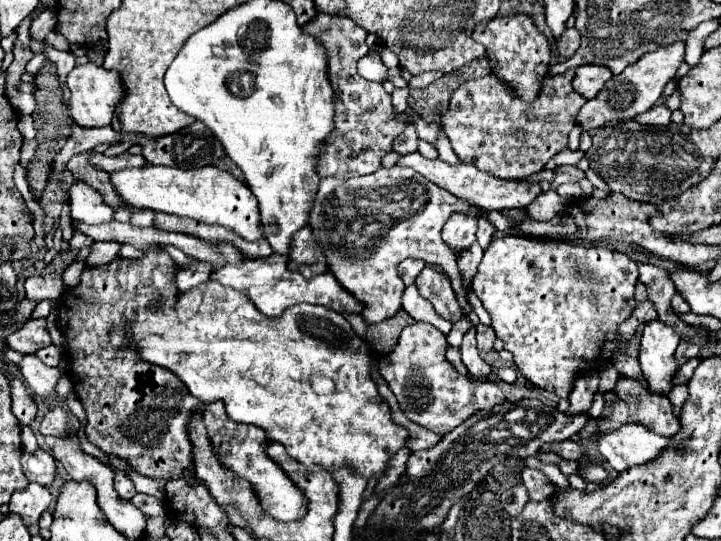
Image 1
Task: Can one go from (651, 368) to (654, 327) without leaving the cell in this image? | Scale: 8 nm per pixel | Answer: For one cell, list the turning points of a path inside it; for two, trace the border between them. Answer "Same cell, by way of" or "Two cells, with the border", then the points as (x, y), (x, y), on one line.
Same cell, by way of (659, 351)

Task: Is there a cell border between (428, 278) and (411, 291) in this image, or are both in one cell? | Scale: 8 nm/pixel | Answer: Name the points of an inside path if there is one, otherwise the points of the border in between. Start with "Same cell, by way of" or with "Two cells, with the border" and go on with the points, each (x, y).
Two cells, with the border (415, 283), (418, 287), (418, 292), (434, 305), (434, 310), (442, 318), (453, 323)

